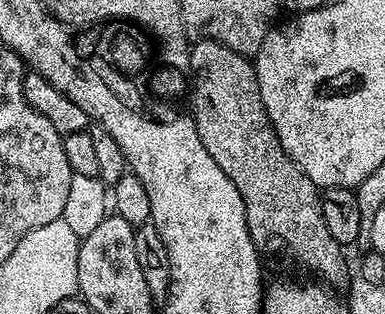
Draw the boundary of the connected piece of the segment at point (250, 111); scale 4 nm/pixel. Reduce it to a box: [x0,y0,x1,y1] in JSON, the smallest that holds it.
[187,38,345,285]

